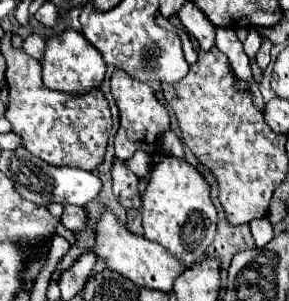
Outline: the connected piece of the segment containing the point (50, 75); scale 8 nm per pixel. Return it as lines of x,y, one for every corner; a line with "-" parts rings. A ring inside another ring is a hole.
65,30
65,32
49,38
41,64
43,64
45,86
51,90
57,90
57,92
73,94
73,96
83,96
83,94
89,94
91,90
97,90
101,86
101,82
105,78
105,70
107,70
101,52
97,48
93,48
93,44
89,44
85,40
85,36
75,30

